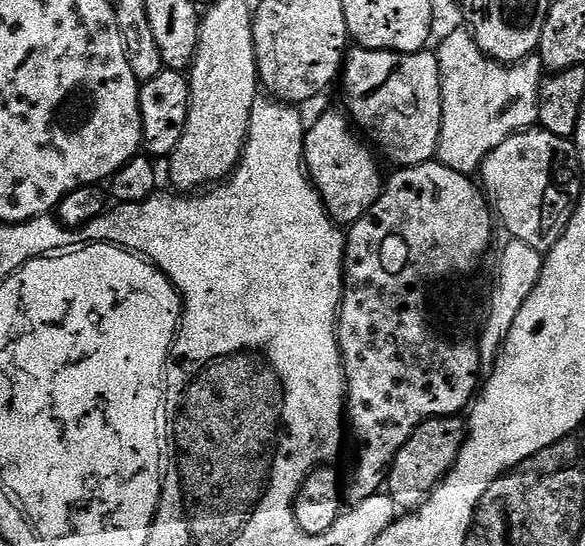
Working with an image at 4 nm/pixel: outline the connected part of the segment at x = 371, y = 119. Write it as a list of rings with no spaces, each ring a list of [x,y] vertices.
[[[350,48],[339,85],[345,88],[344,108],[352,124],[379,153],[381,148],[382,158],[394,161],[397,167],[421,165],[436,158],[443,119],[441,68],[436,52],[392,53],[389,49]]]

